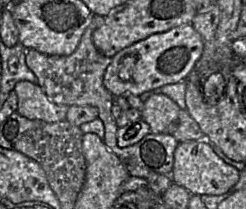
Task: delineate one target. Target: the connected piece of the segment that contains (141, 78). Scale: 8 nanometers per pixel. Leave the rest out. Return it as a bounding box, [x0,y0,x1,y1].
[104,24,204,96]

